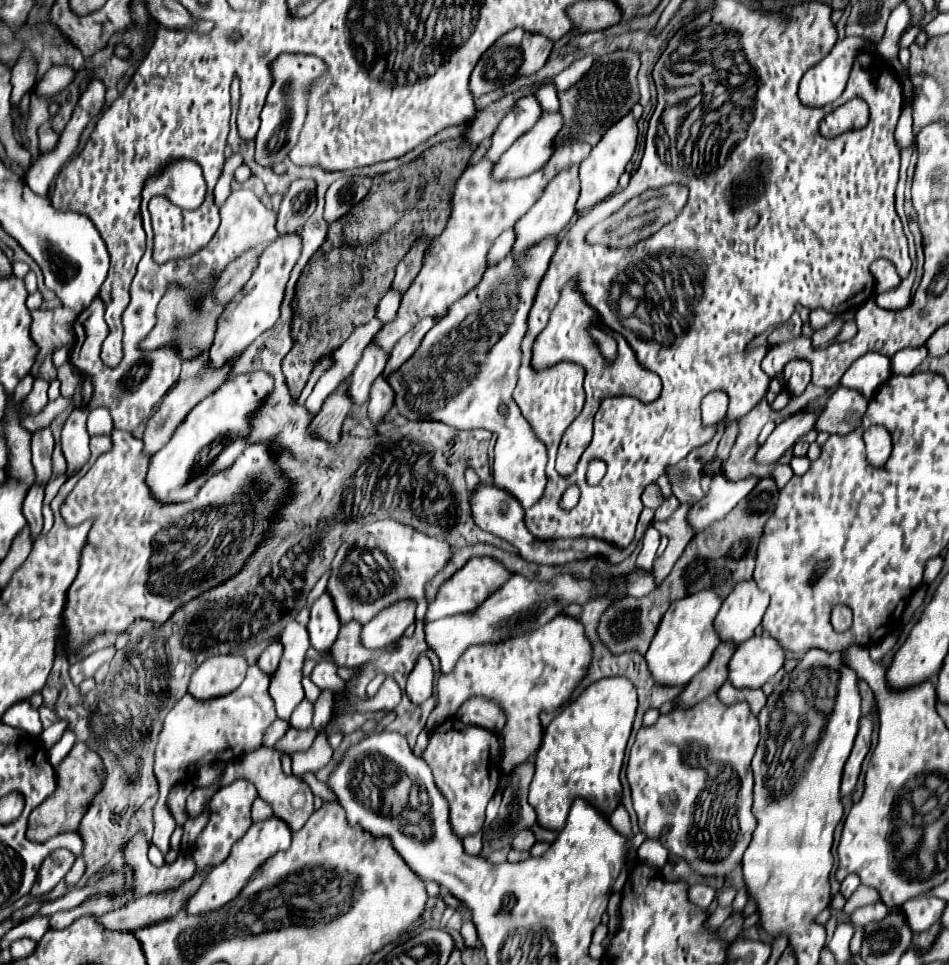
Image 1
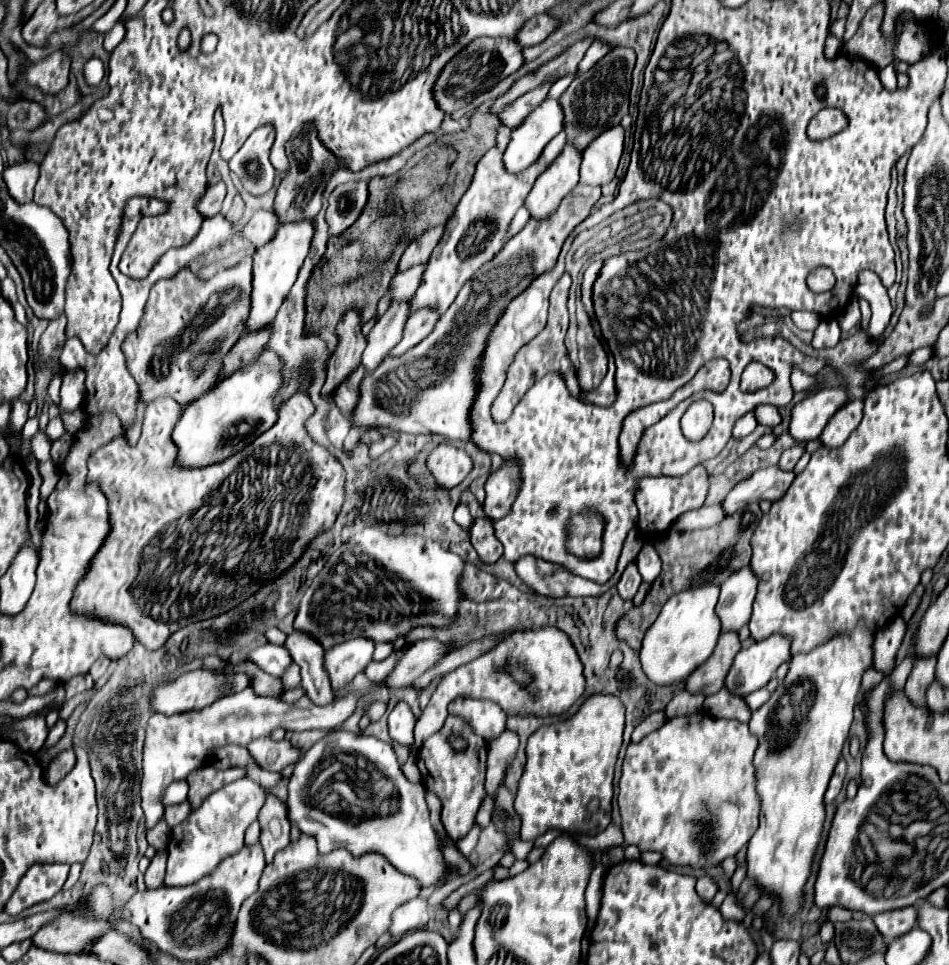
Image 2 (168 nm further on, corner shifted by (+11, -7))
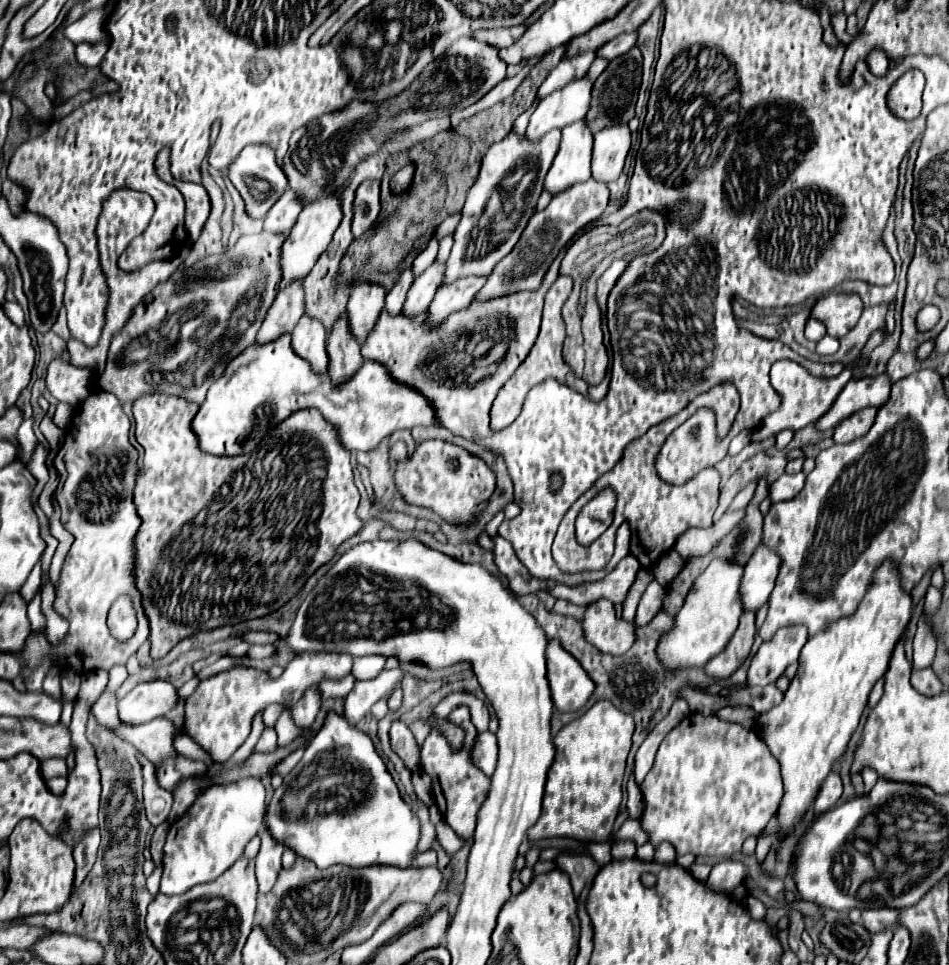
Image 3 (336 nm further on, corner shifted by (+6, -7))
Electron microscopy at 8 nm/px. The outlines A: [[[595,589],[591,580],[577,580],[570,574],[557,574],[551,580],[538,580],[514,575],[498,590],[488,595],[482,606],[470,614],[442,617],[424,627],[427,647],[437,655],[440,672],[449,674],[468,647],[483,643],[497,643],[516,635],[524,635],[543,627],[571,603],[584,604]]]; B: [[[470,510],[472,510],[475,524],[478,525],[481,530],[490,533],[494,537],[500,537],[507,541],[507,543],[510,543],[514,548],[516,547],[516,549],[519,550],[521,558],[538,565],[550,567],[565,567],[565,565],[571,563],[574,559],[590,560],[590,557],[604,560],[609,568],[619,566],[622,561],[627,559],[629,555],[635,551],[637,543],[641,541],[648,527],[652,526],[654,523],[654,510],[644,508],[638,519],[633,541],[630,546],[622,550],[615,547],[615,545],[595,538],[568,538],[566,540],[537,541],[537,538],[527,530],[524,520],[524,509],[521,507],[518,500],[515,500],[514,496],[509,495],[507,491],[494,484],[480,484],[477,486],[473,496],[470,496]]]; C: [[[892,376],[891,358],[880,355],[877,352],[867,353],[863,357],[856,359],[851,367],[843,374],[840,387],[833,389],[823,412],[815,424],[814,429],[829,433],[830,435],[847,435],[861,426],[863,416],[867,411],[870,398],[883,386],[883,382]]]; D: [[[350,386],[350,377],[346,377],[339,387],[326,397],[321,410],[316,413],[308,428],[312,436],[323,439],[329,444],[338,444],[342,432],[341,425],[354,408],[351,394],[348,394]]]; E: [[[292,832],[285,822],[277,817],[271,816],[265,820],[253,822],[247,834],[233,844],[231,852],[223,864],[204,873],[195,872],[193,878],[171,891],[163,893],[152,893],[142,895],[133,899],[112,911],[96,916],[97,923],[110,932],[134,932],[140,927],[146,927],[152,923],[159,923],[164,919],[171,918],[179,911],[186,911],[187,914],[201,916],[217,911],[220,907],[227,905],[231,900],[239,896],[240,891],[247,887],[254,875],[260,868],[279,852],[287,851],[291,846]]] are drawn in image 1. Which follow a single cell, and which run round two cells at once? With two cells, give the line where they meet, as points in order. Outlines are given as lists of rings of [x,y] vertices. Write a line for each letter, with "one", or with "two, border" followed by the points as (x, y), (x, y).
A: one
B: one
C: two, border (841, 386), (853, 388), (868, 399)
D: one
E: two, border (207, 871), (196, 890), (186, 900), (183, 905), (184, 909)

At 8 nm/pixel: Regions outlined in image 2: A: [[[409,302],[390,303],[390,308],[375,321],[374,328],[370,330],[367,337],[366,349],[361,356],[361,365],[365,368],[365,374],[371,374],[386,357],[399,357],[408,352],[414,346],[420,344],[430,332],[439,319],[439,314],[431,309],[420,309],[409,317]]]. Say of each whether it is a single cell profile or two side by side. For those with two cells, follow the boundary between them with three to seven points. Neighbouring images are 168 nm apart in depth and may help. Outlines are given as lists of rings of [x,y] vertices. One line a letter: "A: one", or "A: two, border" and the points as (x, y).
A: two, border (408, 316), (404, 322), (399, 340), (389, 350), (389, 356)

